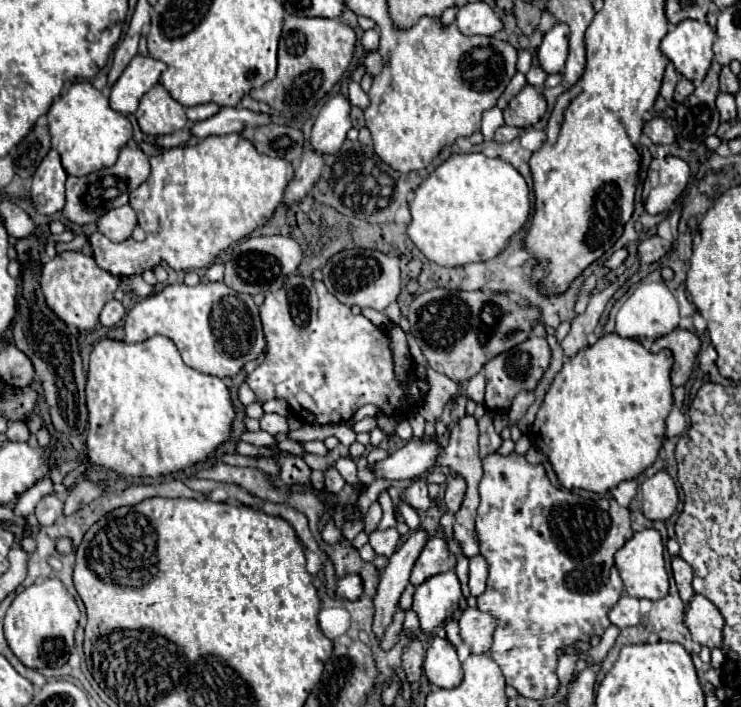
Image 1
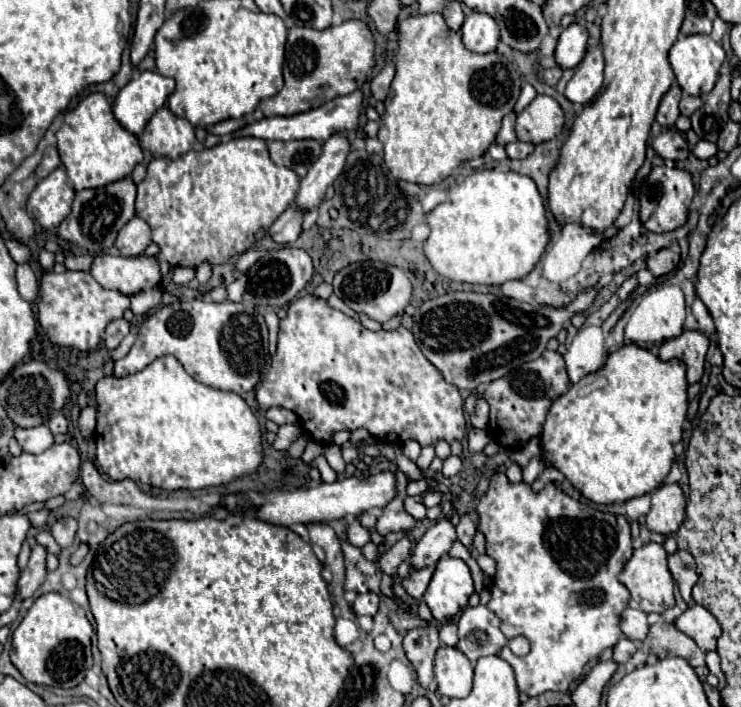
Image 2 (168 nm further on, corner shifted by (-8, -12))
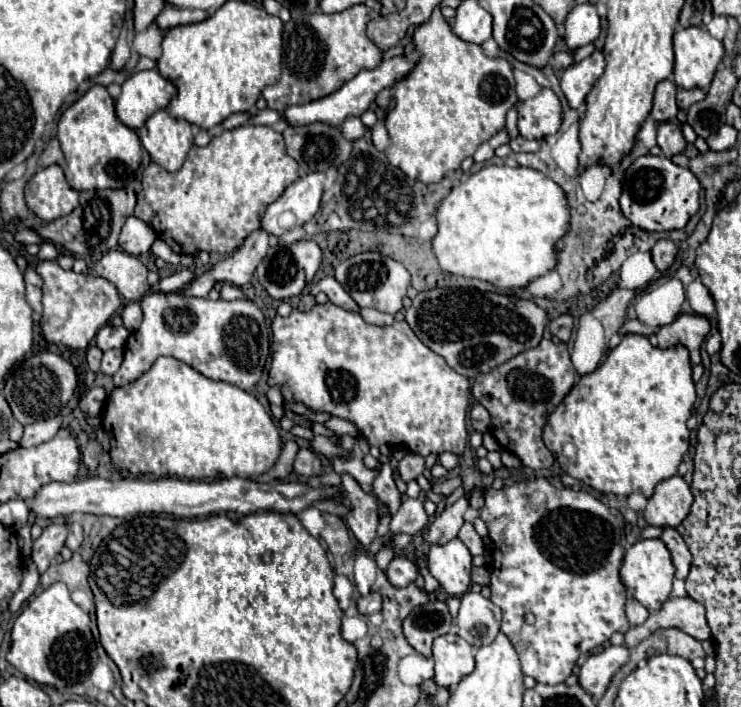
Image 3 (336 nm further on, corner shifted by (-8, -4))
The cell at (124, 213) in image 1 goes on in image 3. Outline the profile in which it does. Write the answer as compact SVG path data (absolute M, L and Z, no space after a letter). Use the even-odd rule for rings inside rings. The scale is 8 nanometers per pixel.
M130 216L126 220L126 224L122 226L118 246L132 256L144 256L150 252L154 240L156 240L154 230L146 222L142 222L140 218Z

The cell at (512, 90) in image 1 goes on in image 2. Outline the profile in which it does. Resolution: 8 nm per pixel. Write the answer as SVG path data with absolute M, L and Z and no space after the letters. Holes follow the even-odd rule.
M510 112L510 114L504 116L502 128L500 128L498 136L496 136L496 142L498 142L498 144L506 146L508 142L514 142L514 140L516 140L516 134L514 134L514 122L516 122L516 114L514 114L514 112Z

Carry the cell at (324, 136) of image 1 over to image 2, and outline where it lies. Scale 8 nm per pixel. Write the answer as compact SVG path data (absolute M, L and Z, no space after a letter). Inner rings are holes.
M334 132L328 140L324 140L322 154L300 182L300 190L294 200L296 206L300 206L306 212L322 204L326 188L332 186L332 182L342 172L348 152L350 152L348 132Z

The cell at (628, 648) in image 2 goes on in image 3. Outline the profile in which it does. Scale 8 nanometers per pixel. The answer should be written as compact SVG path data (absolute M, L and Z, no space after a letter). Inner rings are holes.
M686 596L686 598L668 598L662 604L662 608L656 614L650 614L650 618L642 626L634 626L624 634L626 636L624 644L628 648L636 648L642 640L646 640L652 632L660 628L680 628L682 632L696 636L696 640L700 642L710 638L704 606Z

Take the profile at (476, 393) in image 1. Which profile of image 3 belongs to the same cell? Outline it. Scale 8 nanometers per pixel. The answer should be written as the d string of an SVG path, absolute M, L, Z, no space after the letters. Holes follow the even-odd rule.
M482 404L472 406L472 410L470 410L470 424L480 434L484 434L488 430L488 426L490 426L490 414L488 414L488 410Z

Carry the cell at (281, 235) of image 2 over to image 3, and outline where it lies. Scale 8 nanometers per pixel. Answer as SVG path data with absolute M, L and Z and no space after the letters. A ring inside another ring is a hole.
M264 230L252 232L244 244L226 260L214 264L208 272L198 276L194 282L180 290L182 296L208 296L216 282L230 282L236 286L244 286L256 272L260 260L268 250L268 234Z

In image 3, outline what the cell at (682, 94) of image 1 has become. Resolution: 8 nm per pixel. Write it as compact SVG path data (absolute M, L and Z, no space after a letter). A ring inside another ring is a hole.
M692 88L692 90L678 90L678 108L680 110L688 110L694 102L700 102L700 100L704 100L704 96L706 96L706 90L704 88Z

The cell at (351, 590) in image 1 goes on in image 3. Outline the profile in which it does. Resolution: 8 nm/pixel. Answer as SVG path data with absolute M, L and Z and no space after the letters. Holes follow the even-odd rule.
M370 592L368 596L362 596L358 600L358 612L362 616L370 616L370 614L376 614L382 610L382 596L378 592Z

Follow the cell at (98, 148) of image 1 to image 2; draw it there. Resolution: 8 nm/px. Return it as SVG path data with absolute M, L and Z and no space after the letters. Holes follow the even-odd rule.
M100 92L86 96L74 110L66 112L56 138L62 166L74 190L102 188L110 182L122 180L130 176L134 166L144 158L136 136L120 126L108 98Z

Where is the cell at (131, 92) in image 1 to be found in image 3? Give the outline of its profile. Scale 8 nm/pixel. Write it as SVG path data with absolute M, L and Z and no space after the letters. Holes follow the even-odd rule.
M158 70L138 72L122 84L122 94L116 100L116 116L124 126L138 130L148 116L166 108L174 94L174 84L162 78Z

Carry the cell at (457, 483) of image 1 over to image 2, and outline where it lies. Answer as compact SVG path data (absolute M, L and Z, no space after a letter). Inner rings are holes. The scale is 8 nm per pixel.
M464 514L460 518L460 524L456 526L456 534L458 534L458 540L464 544L464 546L472 546L472 536L476 532L476 524L472 522L472 518L468 514Z

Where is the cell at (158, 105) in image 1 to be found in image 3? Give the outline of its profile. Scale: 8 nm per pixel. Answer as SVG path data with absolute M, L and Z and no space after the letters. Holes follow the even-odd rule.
M166 110L152 114L146 124L138 130L140 142L144 136L144 148L148 150L152 162L168 172L182 168L188 150L194 142L192 126L186 120L172 118Z

